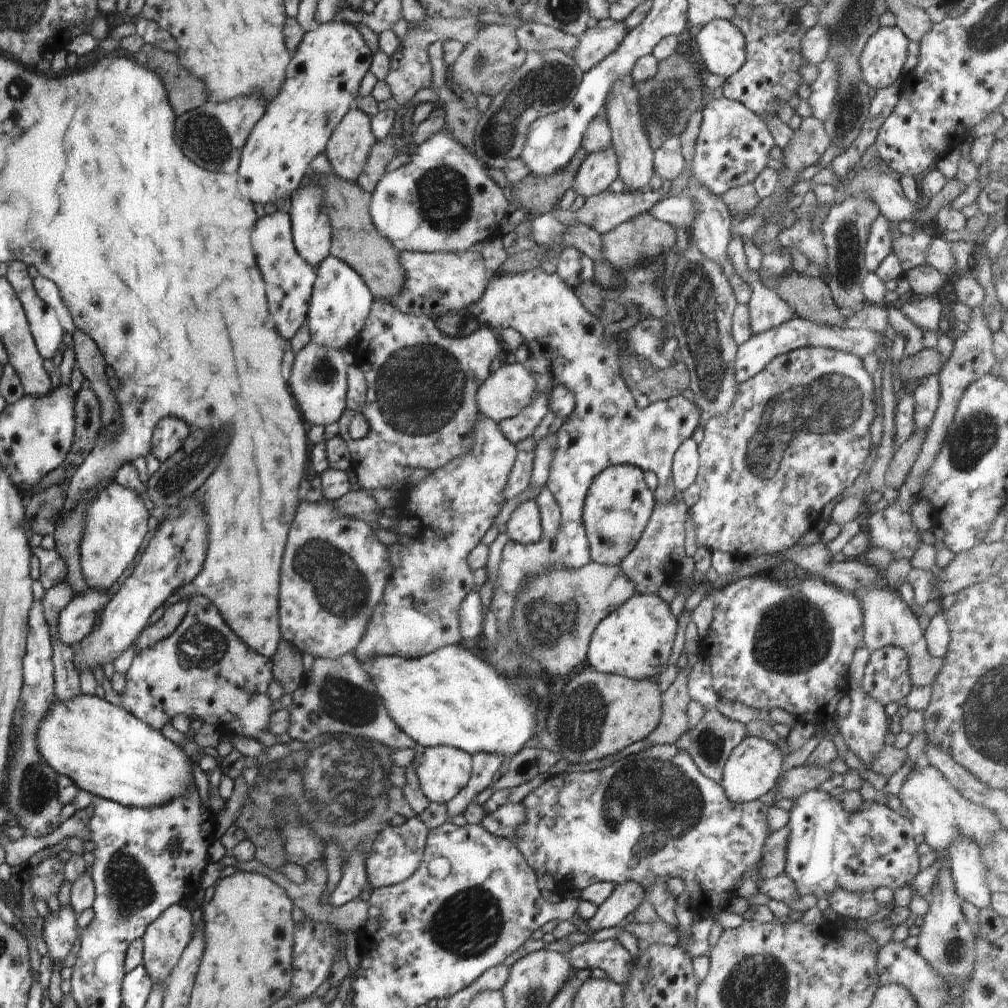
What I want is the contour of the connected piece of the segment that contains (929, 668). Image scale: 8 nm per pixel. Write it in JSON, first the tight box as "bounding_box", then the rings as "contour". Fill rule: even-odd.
{"bounding_box":[854,587,944,687],"contour":[[[887,587],[869,589],[854,593],[863,606],[863,641],[871,653],[884,647],[901,648],[909,660],[909,677],[912,687],[925,687],[931,684],[943,666],[944,657],[932,656],[929,653],[924,636],[920,629],[917,616],[908,604],[901,598],[897,590]]]}

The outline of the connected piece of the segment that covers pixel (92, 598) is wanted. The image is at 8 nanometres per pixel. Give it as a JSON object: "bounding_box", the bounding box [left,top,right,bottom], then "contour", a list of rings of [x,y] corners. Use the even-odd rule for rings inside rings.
{"bounding_box":[57,589,110,645],"contour":[[[100,589],[81,592],[60,611],[57,637],[62,642],[67,645],[80,643],[91,633],[96,614],[105,608],[110,600],[106,592]]]}

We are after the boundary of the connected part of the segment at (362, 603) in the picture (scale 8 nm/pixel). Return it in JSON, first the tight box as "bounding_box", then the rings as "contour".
{"bounding_box":[281,501,391,660],"contour":[[[300,501],[281,560],[282,639],[314,658],[334,660],[354,652],[391,575],[388,546],[377,539],[374,531],[364,521],[338,515],[333,502]]]}

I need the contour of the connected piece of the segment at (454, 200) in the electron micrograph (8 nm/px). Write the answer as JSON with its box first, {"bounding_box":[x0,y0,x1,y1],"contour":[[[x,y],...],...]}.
{"bounding_box":[370,128,510,253],"contour":[[[442,128],[437,134],[432,135],[431,138],[422,144],[413,146],[411,150],[412,160],[402,167],[386,173],[374,187],[374,192],[371,192],[370,216],[377,231],[386,237],[401,253],[402,251],[420,251],[423,253],[433,253],[436,251],[444,251],[447,253],[455,253],[467,251],[472,248],[477,242],[482,242],[486,238],[499,235],[499,221],[501,217],[506,216],[510,212],[510,202],[503,196],[502,189],[490,178],[487,173],[487,167],[475,156],[468,152],[459,141],[455,141],[450,133]]]}

